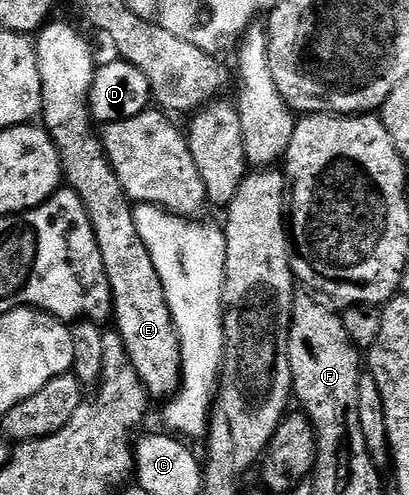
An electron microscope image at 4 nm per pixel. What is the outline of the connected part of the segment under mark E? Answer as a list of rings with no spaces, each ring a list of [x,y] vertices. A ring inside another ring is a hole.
[[[56,19],[44,24],[37,31],[36,48],[42,84],[40,121],[58,149],[65,184],[73,189],[88,211],[88,219],[92,223],[92,231],[100,247],[100,255],[104,259],[110,294],[114,300],[112,321],[118,324],[115,325],[116,332],[121,335],[124,347],[128,351],[128,359],[132,359],[132,367],[136,367],[136,375],[140,375],[147,393],[154,399],[158,397],[169,399],[178,392],[178,387],[182,383],[180,339],[174,326],[172,311],[168,307],[168,299],[164,295],[164,283],[160,275],[156,275],[156,263],[152,263],[152,255],[148,255],[148,247],[144,247],[144,239],[140,239],[140,231],[136,231],[134,205],[127,197],[124,187],[120,187],[120,179],[114,174],[110,158],[106,155],[106,148],[102,146],[96,122],[90,115],[90,92],[96,68],[94,49],[90,46],[89,39],[72,22]]]

